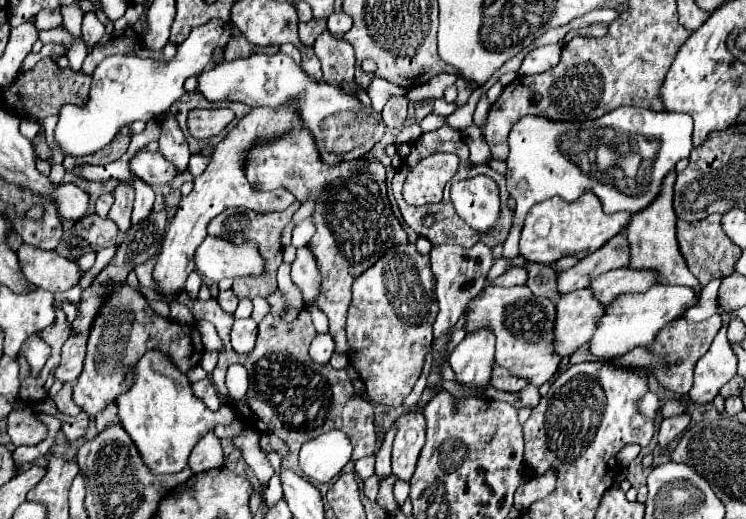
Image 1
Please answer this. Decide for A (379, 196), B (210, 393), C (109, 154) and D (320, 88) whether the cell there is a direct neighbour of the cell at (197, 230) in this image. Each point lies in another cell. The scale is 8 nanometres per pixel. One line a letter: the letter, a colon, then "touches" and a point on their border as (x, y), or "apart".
A: touches (258, 143)
B: apart
C: apart
D: touches (283, 105)

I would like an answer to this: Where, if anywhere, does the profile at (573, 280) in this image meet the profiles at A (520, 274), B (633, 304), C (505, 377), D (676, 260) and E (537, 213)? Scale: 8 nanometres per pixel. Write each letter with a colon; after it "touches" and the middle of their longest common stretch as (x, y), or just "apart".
A: apart
B: apart
C: apart
D: touches (628, 248)
E: touches (602, 246)

